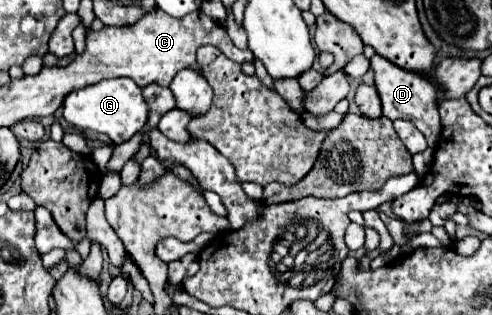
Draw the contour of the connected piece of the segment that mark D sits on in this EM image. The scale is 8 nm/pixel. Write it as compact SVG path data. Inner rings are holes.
M378 54L370 60L370 66L376 74L374 84L376 84L380 100L382 100L384 116L390 118L390 120L408 120L408 122L412 122L424 134L424 138L428 140L428 146L434 148L438 138L440 138L440 132L442 132L434 84L430 80L426 80L424 76L420 76L420 74L414 74L414 72L398 68L396 64L390 64L388 60L384 60Z

